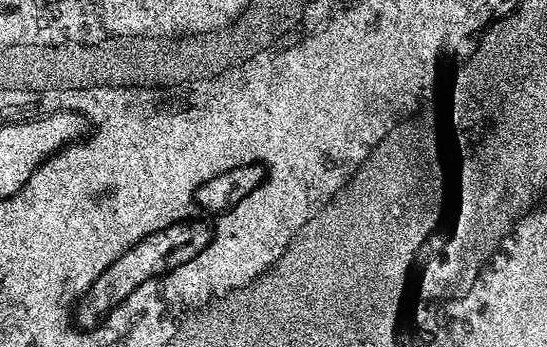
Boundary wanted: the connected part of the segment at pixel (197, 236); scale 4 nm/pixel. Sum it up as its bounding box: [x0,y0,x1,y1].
[97,213,221,309]

